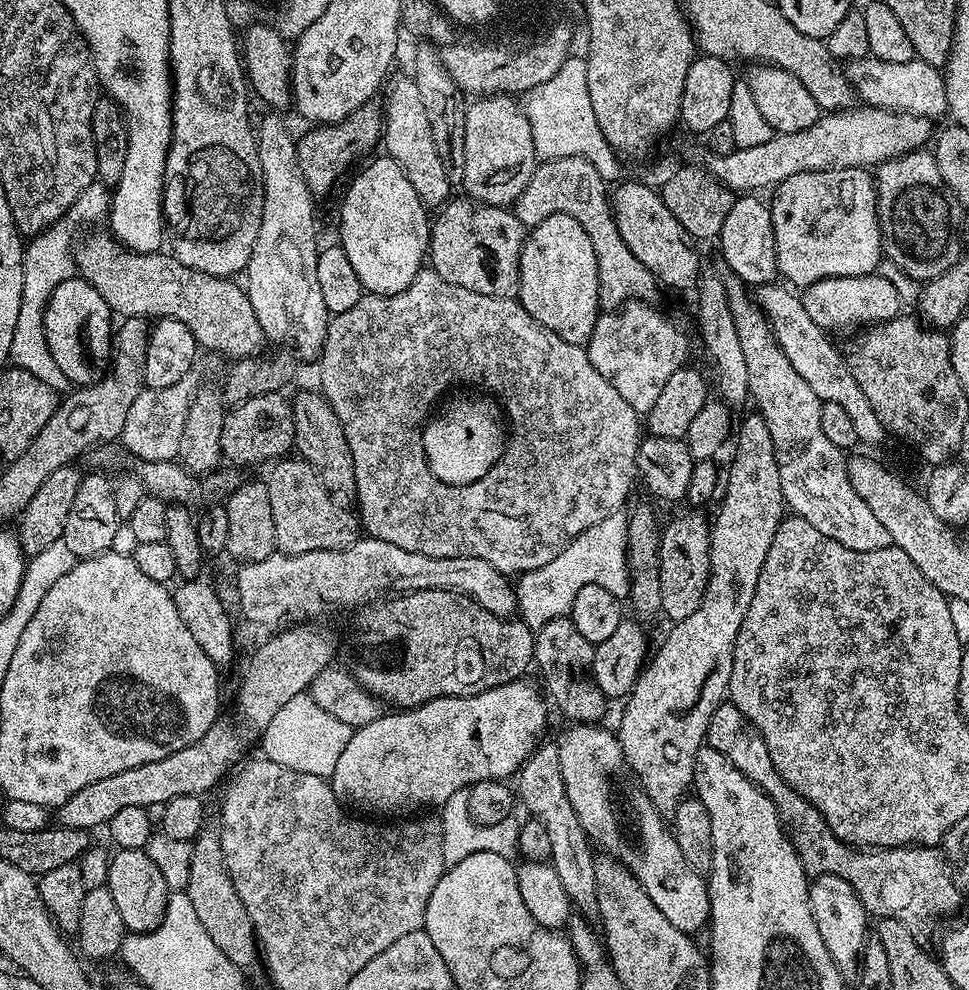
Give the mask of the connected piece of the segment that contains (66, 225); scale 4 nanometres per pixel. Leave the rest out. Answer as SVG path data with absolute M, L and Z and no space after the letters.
M99 182L95 184L91 184L90 186L86 186L86 190L82 190L82 194L78 194L78 198L74 202L74 206L70 206L70 210L66 213L65 216L61 218L61 220L56 221L56 223L52 224L51 227L45 229L40 232L39 235L31 237L27 241L26 247L24 248L24 261L22 262L22 302L18 306L18 323L14 326L14 339L10 342L10 354L8 355L9 361L15 367L21 368L22 370L26 370L30 374L34 374L34 378L38 378L42 382L46 382L46 386L50 386L50 390L54 390L58 394L64 394L69 391L70 381L66 378L66 374L62 374L62 369L59 368L57 363L54 362L53 355L50 354L50 346L46 346L46 330L44 329L44 311L46 310L46 306L48 305L48 299L50 298L50 294L54 290L54 286L58 286L62 282L66 282L71 276L77 275L76 271L76 247L78 244L76 232L83 233L85 230L91 229L93 226L91 224L96 224L100 219L107 217L109 215L110 209L112 206L112 192L110 191L109 185L101 184Z

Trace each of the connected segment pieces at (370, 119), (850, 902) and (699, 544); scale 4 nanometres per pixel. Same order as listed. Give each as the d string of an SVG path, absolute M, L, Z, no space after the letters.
M372 102L363 104L342 122L313 127L308 130L312 132L306 133L304 137L302 135L299 137L296 145L298 166L308 179L308 188L313 197L320 198L320 196L326 195L339 182L340 175L351 164L359 165L361 161L371 157L377 151L375 148L378 148L384 134L384 118L381 109L375 108L374 105L375 103Z
M817 876L809 883L808 901L814 914L814 923L818 925L818 934L830 950L830 958L840 968L841 973L855 973L864 952L864 942L870 935L870 914L864 909L864 903L854 894L850 882L842 882L837 876Z
M688 510L685 516L676 516L669 524L663 525L660 534L660 585L662 586L662 602L660 603L661 613L666 617L669 616L669 621L675 622L682 618L690 618L690 614L694 614L694 610L698 610L698 606L702 602L702 594L706 590L708 585L708 575L710 574L710 554L712 553L712 534L710 531L710 520L709 517L704 517L700 510Z

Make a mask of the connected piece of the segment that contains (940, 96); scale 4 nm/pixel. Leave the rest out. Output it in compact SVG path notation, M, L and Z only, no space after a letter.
M875 58L851 61L846 75L852 81L857 97L870 108L907 110L929 117L945 115L948 112L946 86L941 69L930 66L925 60L910 62L882 62Z

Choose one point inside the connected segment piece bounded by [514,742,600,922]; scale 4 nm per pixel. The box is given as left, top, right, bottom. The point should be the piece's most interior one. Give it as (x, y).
(541, 788)

